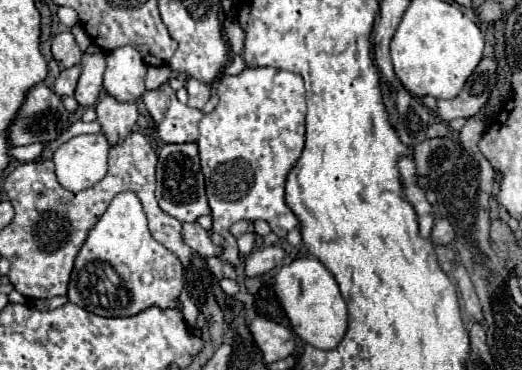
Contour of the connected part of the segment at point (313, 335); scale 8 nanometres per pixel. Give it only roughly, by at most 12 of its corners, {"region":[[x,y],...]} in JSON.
{"region":[[317,258],[275,276],[293,332],[333,350],[347,330],[347,304]]}

